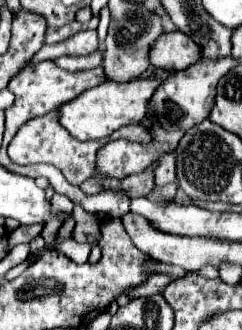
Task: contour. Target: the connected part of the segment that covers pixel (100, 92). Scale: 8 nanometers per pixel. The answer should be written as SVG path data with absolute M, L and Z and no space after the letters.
M138 78L132 82L116 84L116 82L104 82L100 86L84 90L84 94L76 96L74 100L60 104L58 108L58 122L78 140L98 140L110 136L114 130L138 124L148 110L148 102L152 94L156 92L160 80L158 78Z

